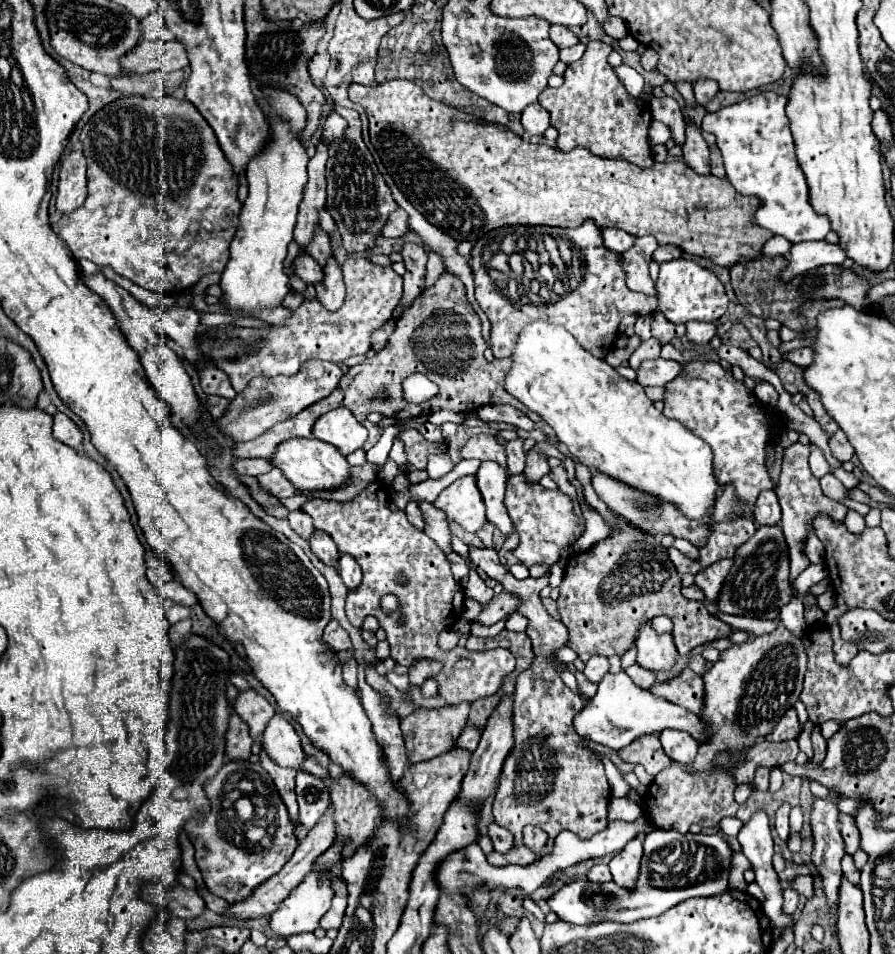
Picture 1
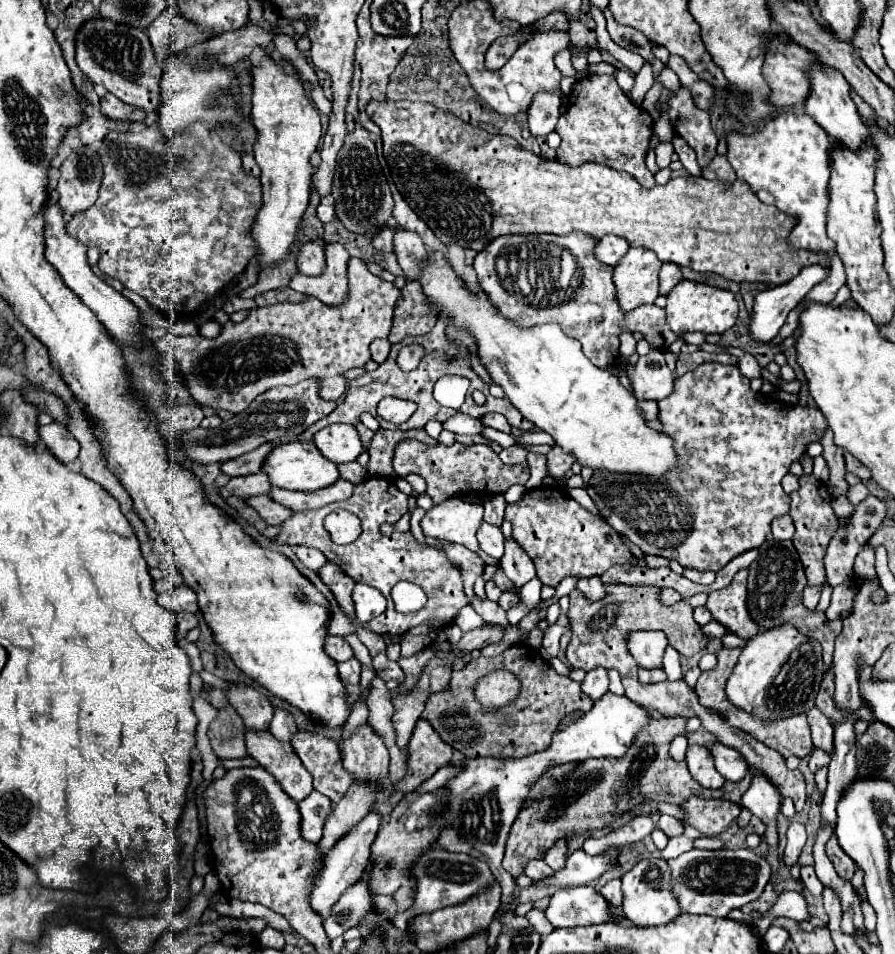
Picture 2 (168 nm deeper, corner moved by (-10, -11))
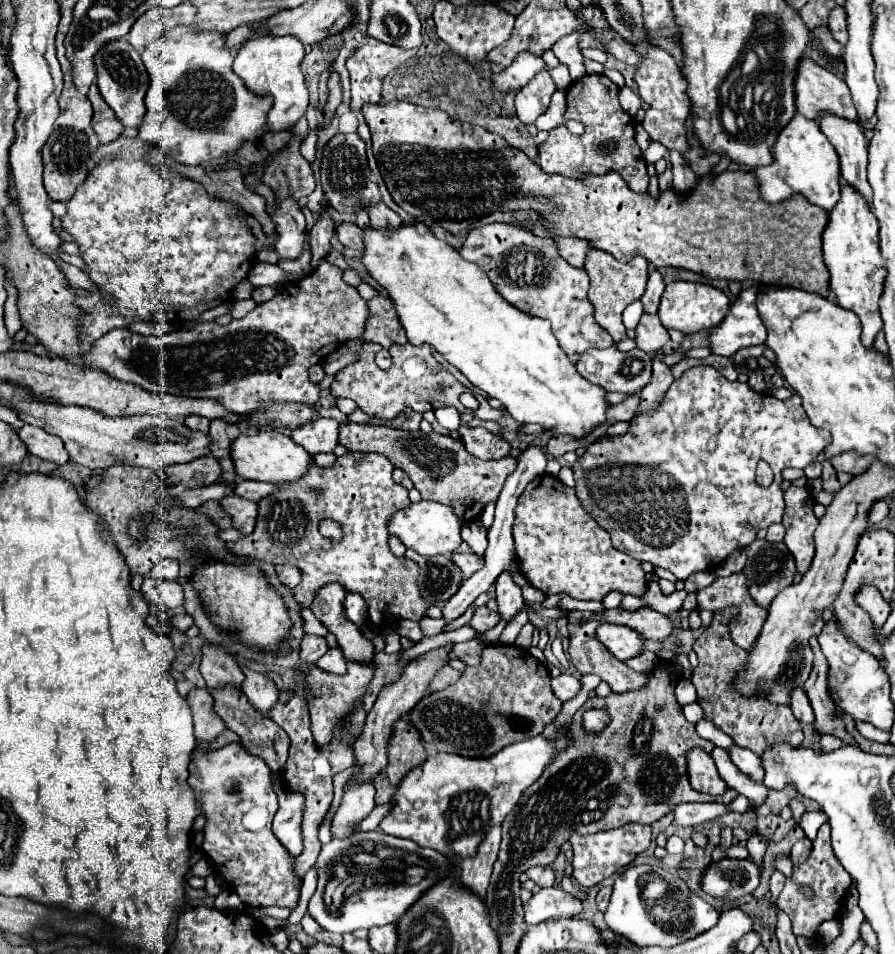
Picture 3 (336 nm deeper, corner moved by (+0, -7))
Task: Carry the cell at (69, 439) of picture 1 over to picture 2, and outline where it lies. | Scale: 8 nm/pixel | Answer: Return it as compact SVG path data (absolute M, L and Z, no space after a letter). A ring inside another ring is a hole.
M50 423L50 425L42 425L38 429L40 439L46 443L48 449L52 449L52 453L62 461L62 463L70 463L78 457L80 453L80 443L70 435L68 429L64 429L62 425Z

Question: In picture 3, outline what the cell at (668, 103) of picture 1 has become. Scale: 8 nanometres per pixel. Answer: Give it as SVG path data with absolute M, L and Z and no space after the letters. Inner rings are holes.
M670 149L670 165L672 165L672 173L674 173L674 181L672 181L674 191L690 193L690 189L694 189L694 185L698 185L698 179L694 175L694 171L686 165L682 155L674 149Z

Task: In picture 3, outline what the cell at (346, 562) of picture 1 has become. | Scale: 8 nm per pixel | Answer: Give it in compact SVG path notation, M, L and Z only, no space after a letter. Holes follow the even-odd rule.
M348 593L346 595L346 601L344 601L344 611L346 611L346 617L354 623L354 625L358 625L358 627L362 627L366 621L368 621L368 605L366 605L366 601L362 599L362 597L358 597L356 593Z

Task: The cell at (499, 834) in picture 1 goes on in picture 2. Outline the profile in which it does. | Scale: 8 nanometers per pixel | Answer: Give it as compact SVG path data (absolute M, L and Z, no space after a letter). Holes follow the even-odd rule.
M540 857L528 861L526 867L524 867L524 875L528 875L530 879L542 879L542 877L548 877L550 873L554 873L554 871Z

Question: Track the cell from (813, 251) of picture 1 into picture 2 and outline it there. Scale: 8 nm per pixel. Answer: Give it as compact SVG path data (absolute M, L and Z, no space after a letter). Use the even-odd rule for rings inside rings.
M816 263L816 265L808 265L808 267L804 267L796 277L792 277L790 281L786 281L786 283L782 283L782 285L778 285L778 287L770 287L770 289L758 293L758 295L756 295L756 301L754 301L754 315L752 315L752 319L750 319L750 333L752 333L752 337L758 339L758 341L770 341L770 339L774 339L774 337L778 335L780 327L784 325L788 313L802 301L802 297L804 297L814 285L818 285L820 281L824 281L828 275L830 275L830 267L822 267L822 265L818 265L818 263Z

